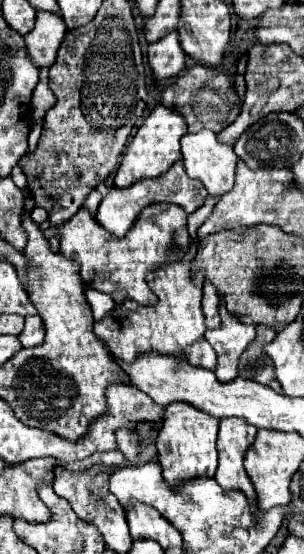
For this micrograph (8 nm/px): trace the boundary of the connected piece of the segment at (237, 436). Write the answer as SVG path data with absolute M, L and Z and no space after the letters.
M244 418L220 420L218 432L218 470L214 480L226 490L240 490L250 502L256 502L254 484L244 468L244 454L252 446L258 428L244 422Z

